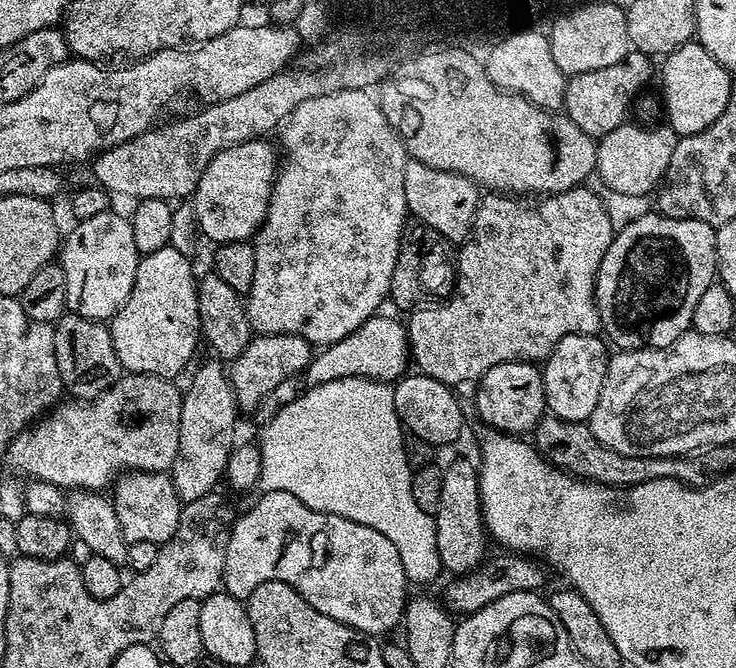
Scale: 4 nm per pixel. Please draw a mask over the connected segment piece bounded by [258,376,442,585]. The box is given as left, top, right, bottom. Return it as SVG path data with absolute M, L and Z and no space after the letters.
M347 376L334 382L311 385L294 402L282 406L272 416L258 440L261 470L259 487L264 492L294 494L306 506L319 512L338 514L362 522L378 534L386 534L402 558L402 570L413 585L424 584L441 575L436 521L418 508L411 493L413 469L409 468L404 442L405 429L394 410L393 385L365 376Z

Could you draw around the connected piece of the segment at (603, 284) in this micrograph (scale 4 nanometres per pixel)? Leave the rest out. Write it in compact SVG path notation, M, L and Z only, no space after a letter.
M647 214L613 235L596 275L596 307L609 308L613 318L637 332L647 347L670 348L683 332L692 328L694 306L698 306L702 293L716 279L716 228L713 225Z

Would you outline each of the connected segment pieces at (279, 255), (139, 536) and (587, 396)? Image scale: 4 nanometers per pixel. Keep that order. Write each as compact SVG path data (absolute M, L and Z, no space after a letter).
M353 86L350 90L341 92L331 92L325 96L310 98L306 102L302 102L288 115L279 136L282 163L279 165L276 181L272 184L272 193L268 199L268 213L264 221L260 223L253 243L254 276L246 293L248 325L252 328L253 333L262 336L290 334L291 336L301 336L307 344L313 346L327 346L346 338L354 330L358 330L358 326L362 326L362 322L366 322L381 311L380 303L389 299L390 274L394 274L394 262L398 262L400 235L406 227L404 216L409 215L402 178L404 177L404 167L410 157L404 150L404 143L392 129L392 124L384 117L384 111L380 108L377 97L363 92L360 86Z
M125 471L117 475L116 489L110 493L114 510L118 514L120 529L128 545L134 542L165 544L178 530L182 501L174 490L172 477L168 472Z
M570 334L554 346L548 359L543 361L544 374L544 402L547 411L553 416L578 422L587 420L594 414L594 406L598 406L602 386L606 379L606 370L610 359L610 352L604 349L599 335L583 336Z

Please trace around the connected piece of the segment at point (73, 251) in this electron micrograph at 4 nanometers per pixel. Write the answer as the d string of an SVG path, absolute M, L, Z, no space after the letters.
M109 210L94 214L94 218L75 221L71 226L72 233L63 237L58 253L58 263L64 267L66 274L67 311L82 318L111 321L117 310L126 302L126 298L130 298L130 290L134 290L134 278L140 265L141 254L134 246L132 221L127 215L119 216L116 210Z

